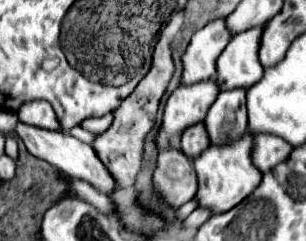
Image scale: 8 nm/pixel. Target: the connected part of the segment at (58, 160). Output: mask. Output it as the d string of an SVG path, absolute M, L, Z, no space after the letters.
M18 123L16 129L18 137L24 141L26 149L38 157L38 159L44 159L48 161L50 165L54 165L58 171L62 171L64 175L72 177L72 179L80 179L80 181L86 181L90 183L92 187L100 189L102 193L112 193L116 189L116 181L112 179L110 171L104 167L104 163L98 159L96 151L92 145L86 145L86 143L80 143L78 139L74 139L72 135L68 133L60 133L60 131L46 131L46 129L38 129L38 127L30 127L30 125L24 125L24 123Z

